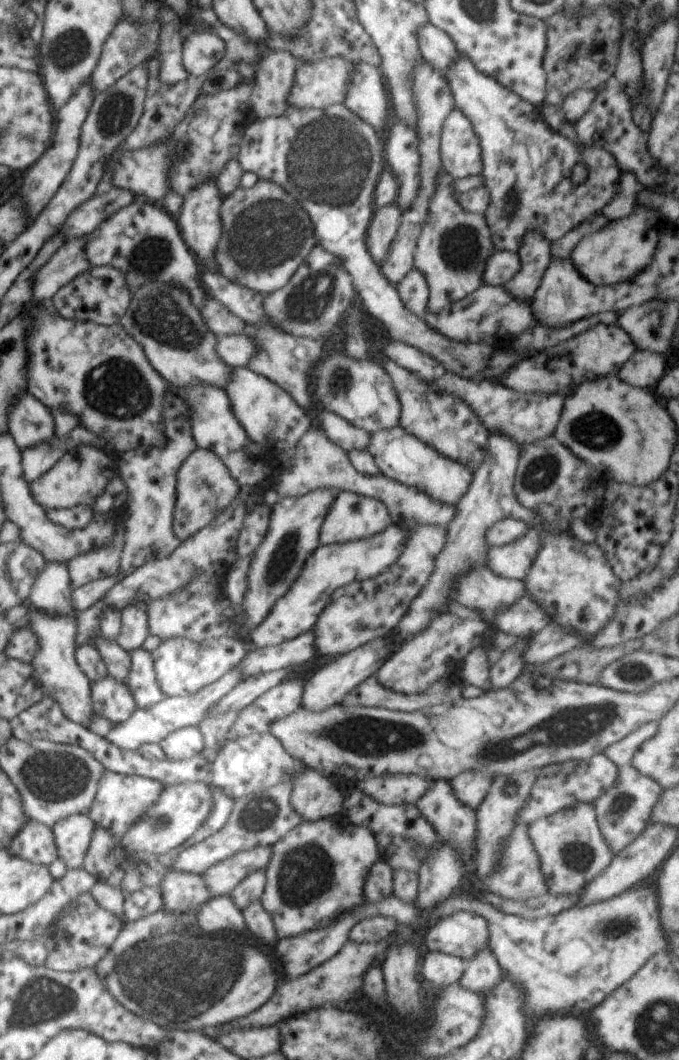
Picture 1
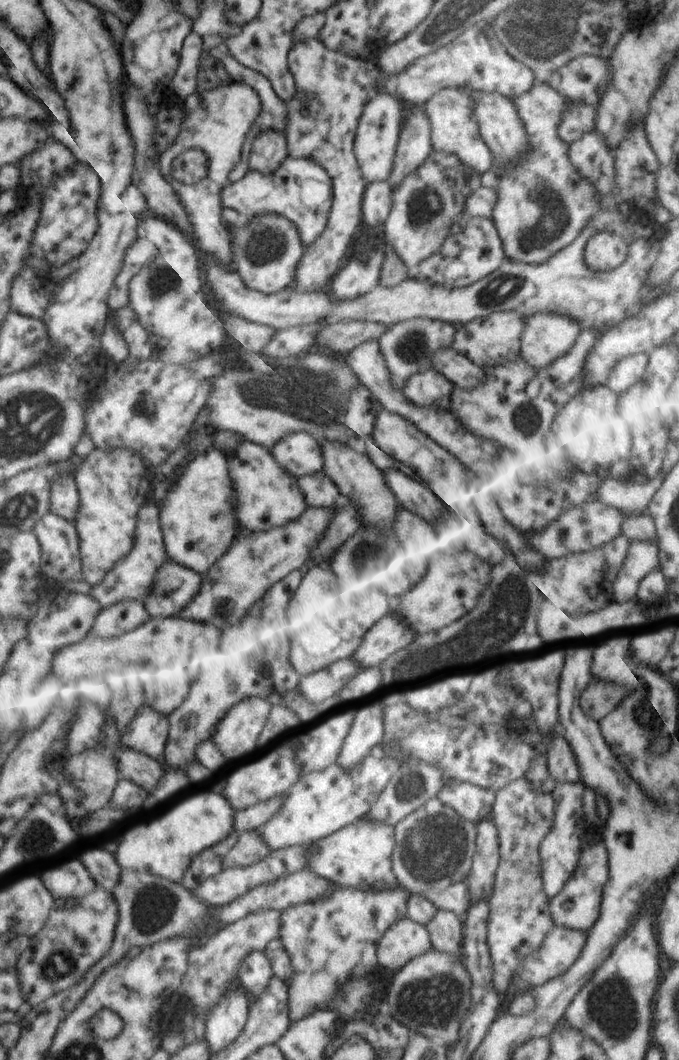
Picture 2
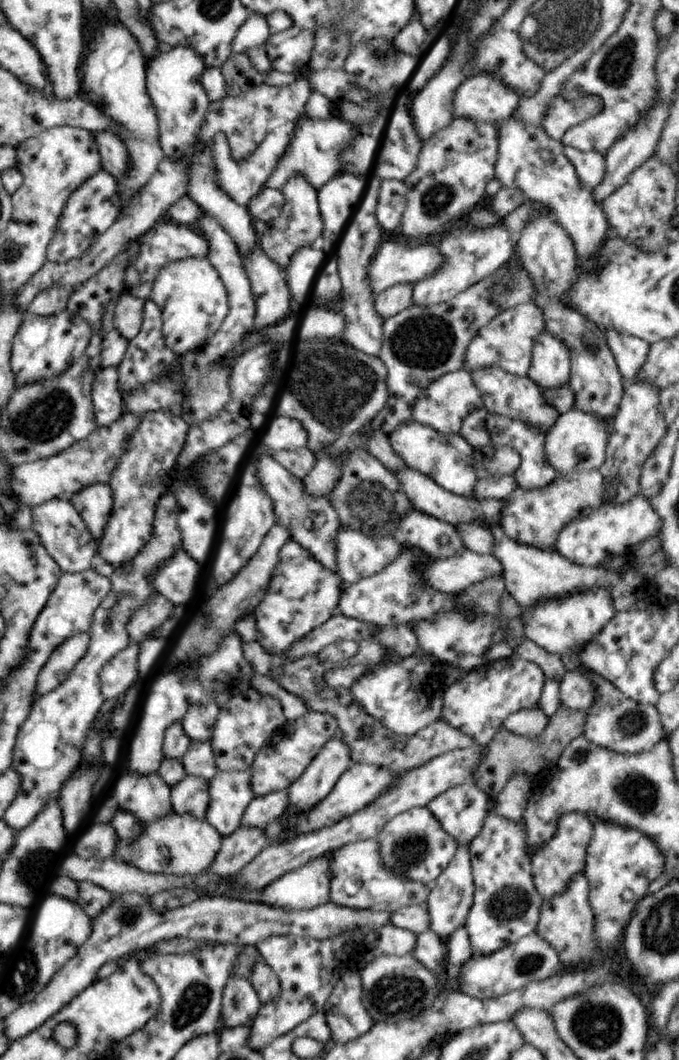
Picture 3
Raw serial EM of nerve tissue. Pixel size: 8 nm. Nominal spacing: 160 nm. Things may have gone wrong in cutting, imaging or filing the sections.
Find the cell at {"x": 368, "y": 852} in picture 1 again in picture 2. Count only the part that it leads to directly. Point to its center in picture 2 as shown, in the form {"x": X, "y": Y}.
{"x": 337, "y": 940}

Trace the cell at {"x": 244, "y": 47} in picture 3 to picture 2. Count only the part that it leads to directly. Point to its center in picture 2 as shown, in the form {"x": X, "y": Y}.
{"x": 213, "y": 21}

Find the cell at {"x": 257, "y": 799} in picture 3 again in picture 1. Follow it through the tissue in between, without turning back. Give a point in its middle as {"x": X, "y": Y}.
{"x": 183, "y": 809}

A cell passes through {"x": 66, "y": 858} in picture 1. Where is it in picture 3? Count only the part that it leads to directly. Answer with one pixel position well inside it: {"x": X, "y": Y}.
{"x": 99, "y": 842}

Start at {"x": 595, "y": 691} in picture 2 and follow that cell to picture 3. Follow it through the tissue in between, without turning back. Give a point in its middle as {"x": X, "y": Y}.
{"x": 508, "y": 754}

